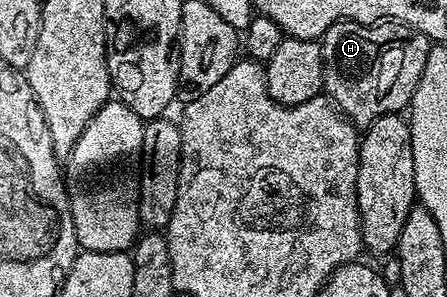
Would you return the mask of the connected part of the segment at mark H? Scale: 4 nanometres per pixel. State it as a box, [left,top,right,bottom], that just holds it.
[321,21,431,129]

